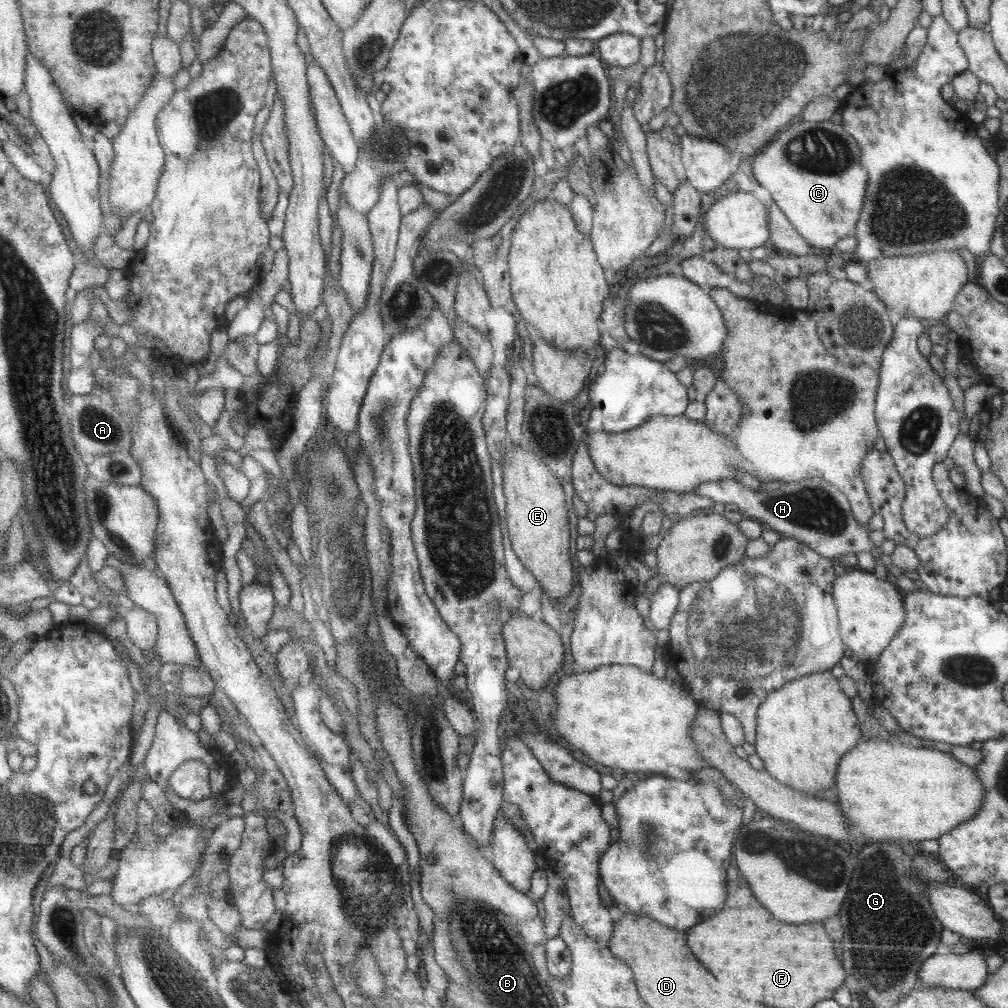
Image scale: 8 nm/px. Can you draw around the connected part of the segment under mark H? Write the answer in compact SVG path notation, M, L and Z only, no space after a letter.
M813 477L799 483L783 484L766 491L749 490L734 478L719 479L701 483L692 490L697 496L707 496L717 504L735 504L743 518L751 518L767 530L775 531L781 537L791 537L806 544L813 552L836 561L840 554L871 552L875 556L879 550L869 540L869 528L857 524L850 511L846 496L825 479Z

